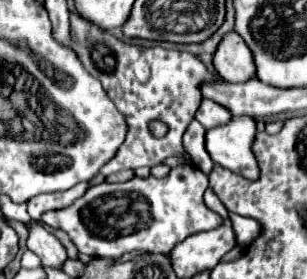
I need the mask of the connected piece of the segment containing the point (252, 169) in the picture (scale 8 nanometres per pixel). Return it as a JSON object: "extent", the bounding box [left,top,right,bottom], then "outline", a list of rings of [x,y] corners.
{"extent":[206,117,258,179],"outline":[[[232,117],[226,125],[218,125],[206,131],[206,151],[216,165],[242,175],[244,179],[258,179],[258,163],[252,155],[252,139],[256,135],[256,123],[252,117]]]}

